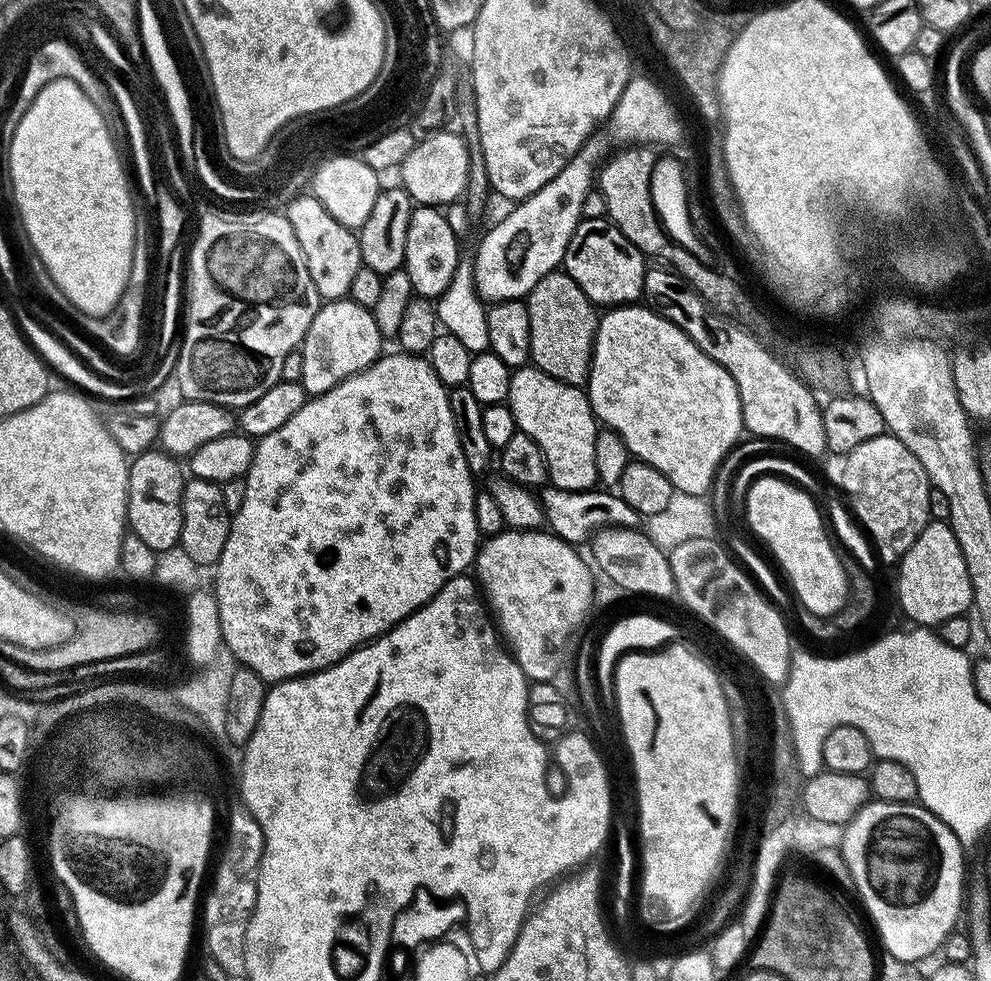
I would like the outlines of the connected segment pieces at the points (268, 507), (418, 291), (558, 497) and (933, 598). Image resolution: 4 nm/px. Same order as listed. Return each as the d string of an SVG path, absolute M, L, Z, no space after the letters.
M396 350L393 356L388 354L381 355L370 366L366 366L361 372L356 372L353 376L348 376L345 380L339 380L330 390L323 392L321 396L308 398L305 404L297 413L291 415L285 423L270 434L259 437L255 441L252 454L252 464L248 468L248 475L243 477L246 486L246 494L242 498L242 506L232 516L232 525L226 538L226 546L220 555L220 561L214 565L216 572L216 601L218 602L218 614L220 615L220 634L222 644L225 649L229 648L237 656L239 663L243 667L254 670L258 678L262 678L269 685L280 684L283 680L293 680L299 676L309 676L311 672L320 672L323 668L328 668L332 664L338 663L342 658L346 658L354 649L367 644L369 640L377 640L382 634L386 634L394 626L398 626L410 614L414 614L426 602L446 586L455 576L463 576L473 567L478 545L481 543L482 535L475 524L475 498L478 491L477 482L474 479L470 468L466 464L466 457L463 454L462 445L458 440L458 433L455 429L454 415L451 414L449 389L445 388L444 383L434 374L434 370L429 366L427 359L420 354L409 354L403 350Z
M413 207L410 214L410 226L406 229L406 254L402 271L410 274L415 295L439 298L447 290L451 279L454 278L454 270L458 266L462 253L462 248L459 248L456 243L458 243L458 237L450 228L445 213L439 207Z
M550 484L541 489L538 497L549 531L573 546L587 543L603 528L635 528L639 527L642 522L640 513L633 510L617 493L602 488L586 491L563 491Z
M932 520L918 534L917 541L910 546L898 563L900 569L900 604L904 607L904 616L915 620L920 626L938 626L946 622L946 618L963 616L973 607L970 574L966 570L966 558L962 558L962 546L958 546L958 538L954 538L954 530L943 520Z

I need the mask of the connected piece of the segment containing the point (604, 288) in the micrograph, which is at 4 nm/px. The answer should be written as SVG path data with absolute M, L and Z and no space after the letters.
M607 218L582 219L570 238L562 268L574 282L578 282L578 286L582 286L582 294L597 306L634 304L644 295L646 257Z

